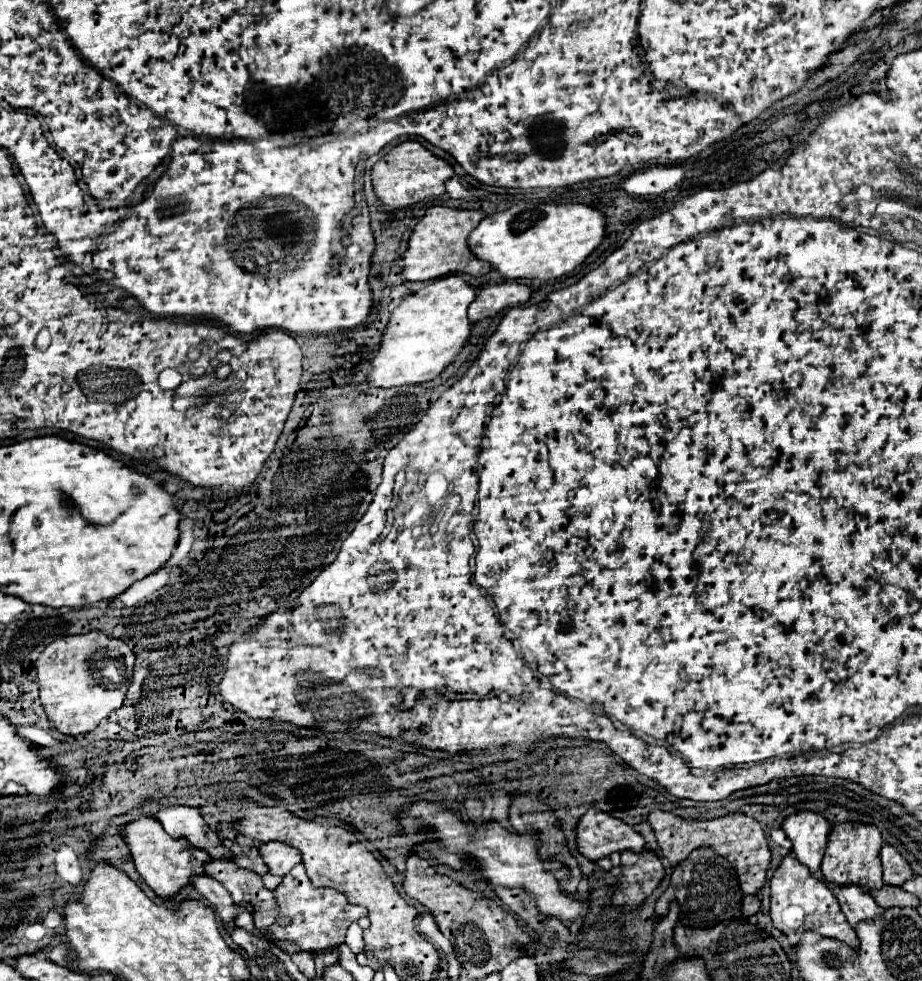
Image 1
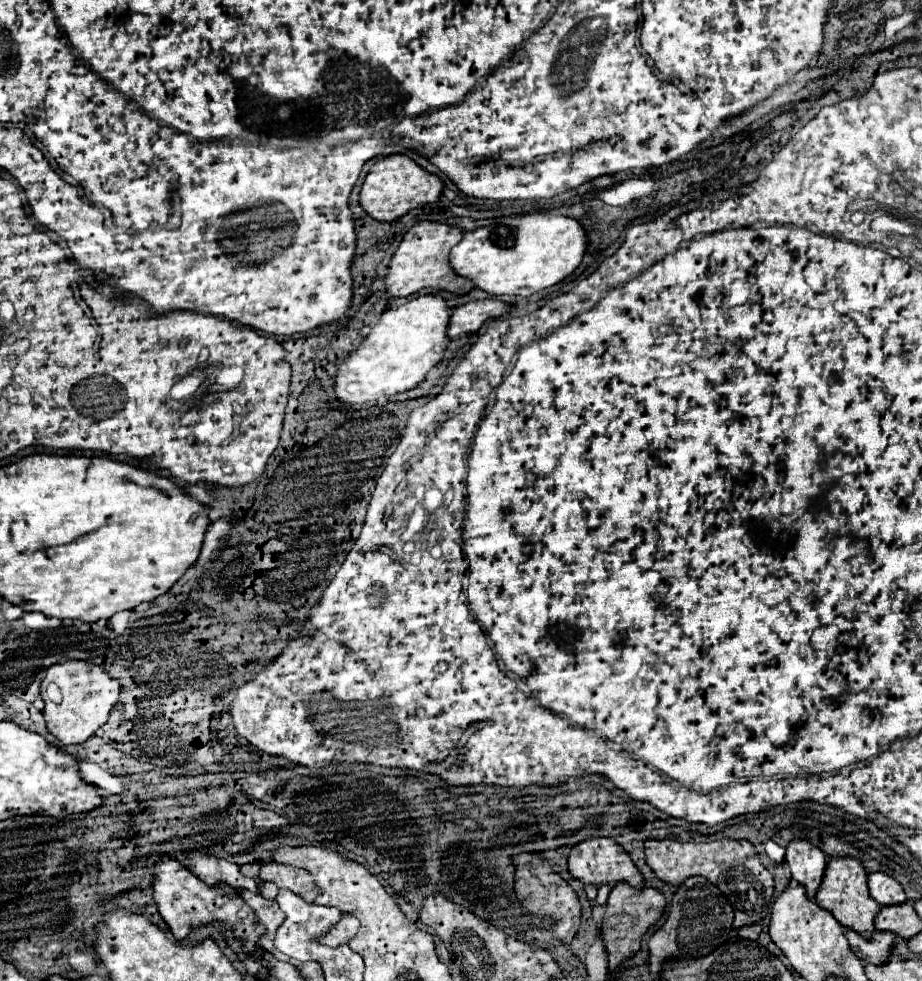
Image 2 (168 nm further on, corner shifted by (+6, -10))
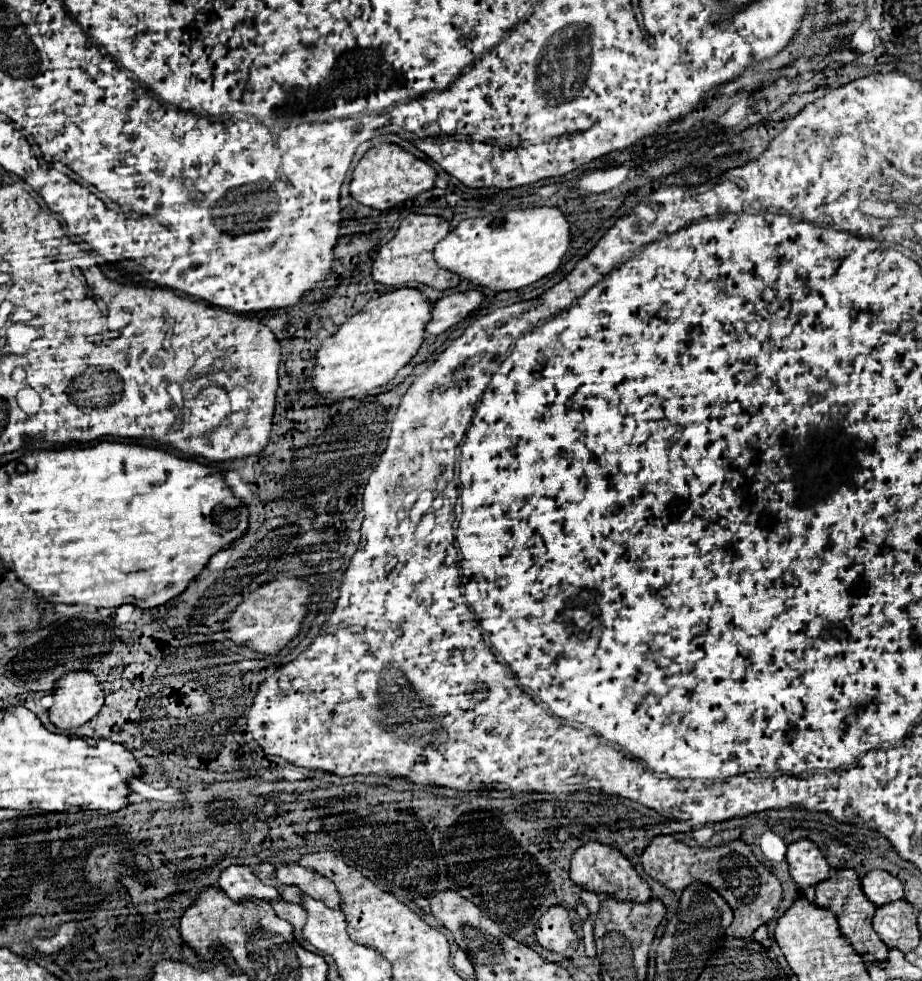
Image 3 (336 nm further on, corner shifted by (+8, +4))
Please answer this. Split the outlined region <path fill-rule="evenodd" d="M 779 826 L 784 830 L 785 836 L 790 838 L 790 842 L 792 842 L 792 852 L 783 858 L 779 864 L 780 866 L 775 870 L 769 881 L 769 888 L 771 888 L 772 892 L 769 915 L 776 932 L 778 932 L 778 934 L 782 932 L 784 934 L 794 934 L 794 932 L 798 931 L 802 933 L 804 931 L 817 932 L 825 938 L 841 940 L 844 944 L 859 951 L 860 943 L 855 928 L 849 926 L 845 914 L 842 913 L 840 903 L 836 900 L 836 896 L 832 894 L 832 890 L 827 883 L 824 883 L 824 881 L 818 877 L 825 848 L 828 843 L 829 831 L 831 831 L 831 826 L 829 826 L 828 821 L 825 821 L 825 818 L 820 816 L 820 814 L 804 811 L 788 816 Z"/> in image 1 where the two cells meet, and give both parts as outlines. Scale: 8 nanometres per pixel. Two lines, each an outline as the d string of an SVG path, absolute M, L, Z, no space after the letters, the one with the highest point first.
M804 811L788 816L779 826L790 838L791 853L797 861L818 876L831 831L828 821L820 814Z
M791 853L786 855L770 879L771 899L769 915L776 932L794 934L794 932L812 931L825 938L841 940L844 944L859 951L859 939L855 928L849 926L845 914L842 913L840 903L827 883L798 862Z

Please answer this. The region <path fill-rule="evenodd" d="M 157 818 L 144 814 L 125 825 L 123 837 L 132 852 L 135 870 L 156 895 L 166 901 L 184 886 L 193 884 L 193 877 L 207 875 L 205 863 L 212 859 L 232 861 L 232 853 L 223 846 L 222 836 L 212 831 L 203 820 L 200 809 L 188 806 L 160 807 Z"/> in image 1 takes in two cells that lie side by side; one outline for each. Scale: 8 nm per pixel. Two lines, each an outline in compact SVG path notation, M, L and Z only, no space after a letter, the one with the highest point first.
M172 805L160 807L157 814L156 819L165 833L175 840L187 840L192 847L206 851L213 859L232 861L232 853L223 846L222 836L208 827L200 809Z
M144 814L139 819L125 825L123 837L132 852L135 870L156 895L166 901L176 896L184 886L193 884L193 877L207 875L205 863L213 858L206 851L192 847L187 840L175 840L165 833L164 827L154 817Z

